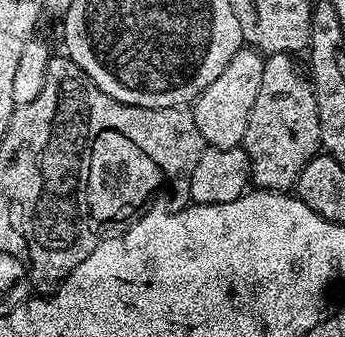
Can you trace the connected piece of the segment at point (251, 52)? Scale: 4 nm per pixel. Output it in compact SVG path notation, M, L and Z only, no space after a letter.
M242 48L231 56L231 64L207 84L207 88L192 103L191 109L195 128L199 128L199 136L203 136L206 147L235 148L241 146L247 132L247 120L251 120L251 108L255 108L255 100L259 96L259 83L263 81L263 64L266 55L260 50Z

